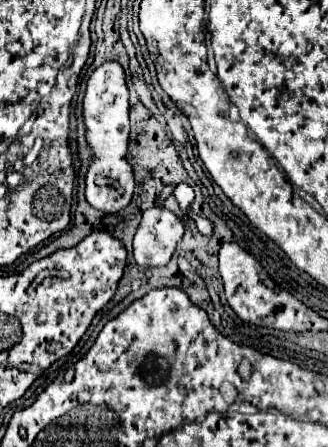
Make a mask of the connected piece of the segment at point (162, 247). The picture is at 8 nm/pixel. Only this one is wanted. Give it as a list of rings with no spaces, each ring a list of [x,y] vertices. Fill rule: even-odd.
[[[148,209],[134,235],[134,259],[146,269],[162,267],[170,261],[172,251],[184,235],[184,223],[168,209]]]

